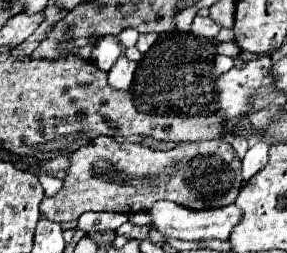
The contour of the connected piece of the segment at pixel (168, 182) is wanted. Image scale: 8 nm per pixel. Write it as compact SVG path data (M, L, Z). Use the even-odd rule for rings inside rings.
M97 137L89 141L85 147L79 147L69 155L69 167L65 169L63 187L53 197L43 197L39 209L41 215L49 221L77 221L85 211L117 211L117 213L137 213L147 211L155 201L167 199L177 205L189 209L215 209L231 205L239 189L243 185L241 177L241 161L229 141L213 139L213 141L195 141L195 143L179 143L171 151L153 151L139 143L119 143L113 137Z

